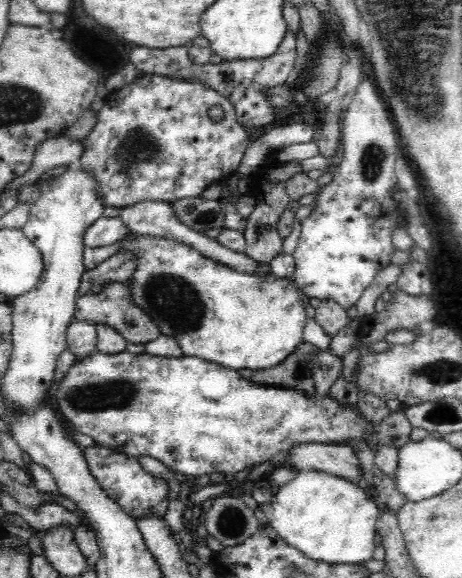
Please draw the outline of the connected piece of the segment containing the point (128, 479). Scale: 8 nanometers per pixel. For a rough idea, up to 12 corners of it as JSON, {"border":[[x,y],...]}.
{"border":[[93,445],[83,456],[134,520],[164,520],[168,481],[136,457]]}

